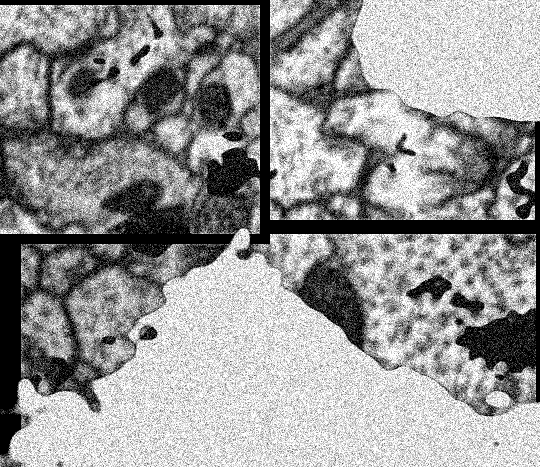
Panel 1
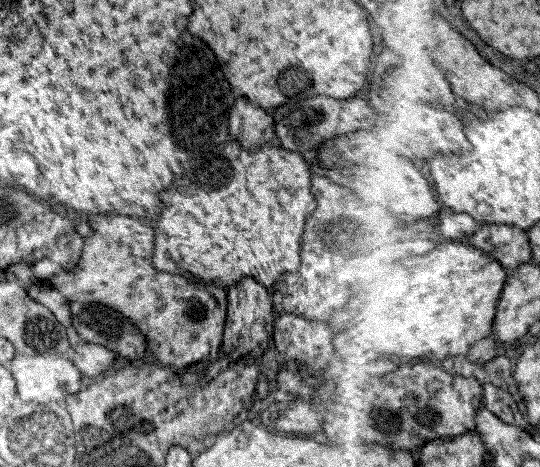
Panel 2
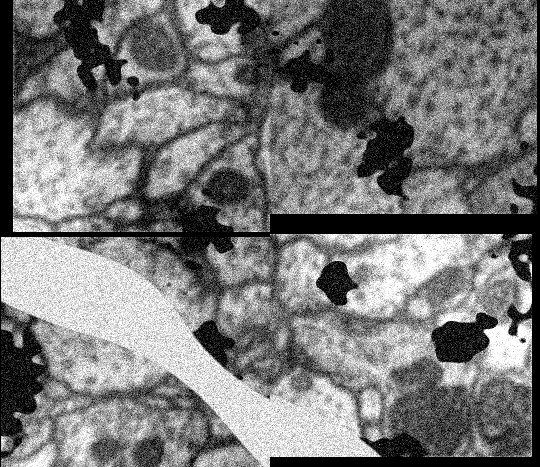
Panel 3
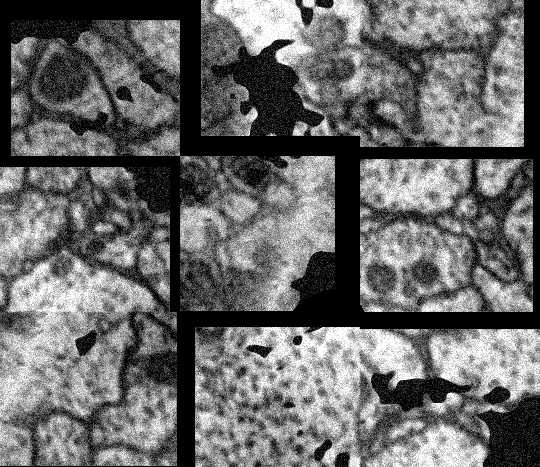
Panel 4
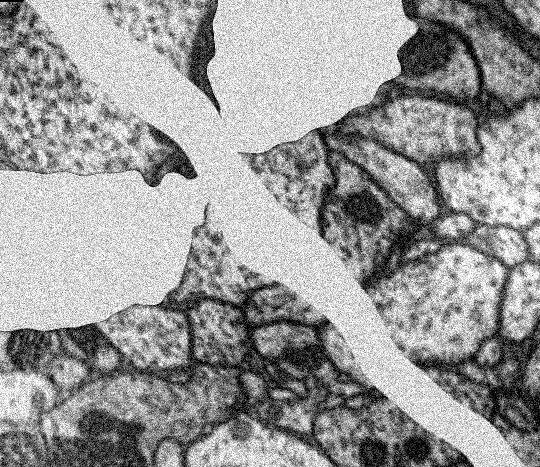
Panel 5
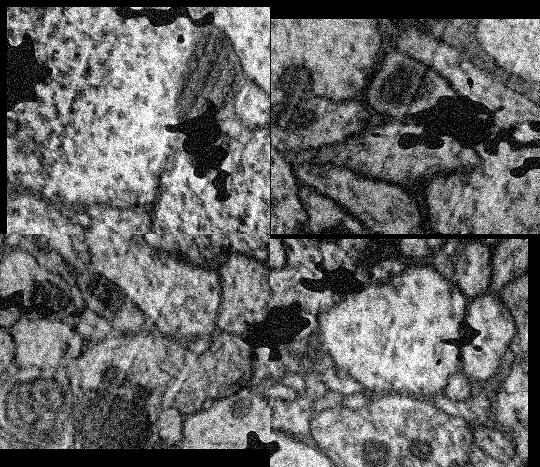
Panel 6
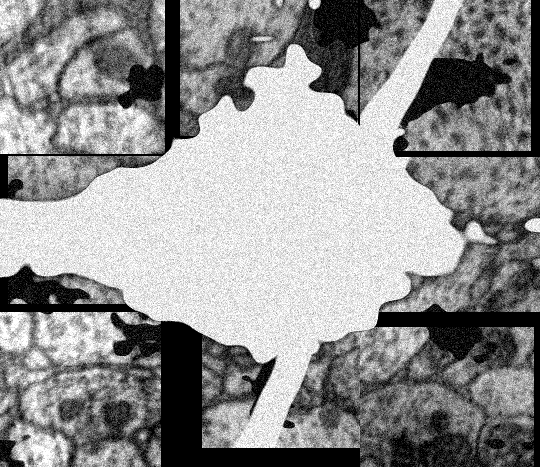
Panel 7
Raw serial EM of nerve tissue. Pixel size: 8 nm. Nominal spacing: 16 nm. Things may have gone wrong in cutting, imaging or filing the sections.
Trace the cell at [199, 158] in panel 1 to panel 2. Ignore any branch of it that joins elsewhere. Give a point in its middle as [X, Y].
[41, 379]

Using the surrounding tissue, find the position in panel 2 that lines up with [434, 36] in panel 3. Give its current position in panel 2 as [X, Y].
[119, 97]

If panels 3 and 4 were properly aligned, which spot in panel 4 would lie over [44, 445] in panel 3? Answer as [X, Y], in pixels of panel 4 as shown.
[485, 268]

